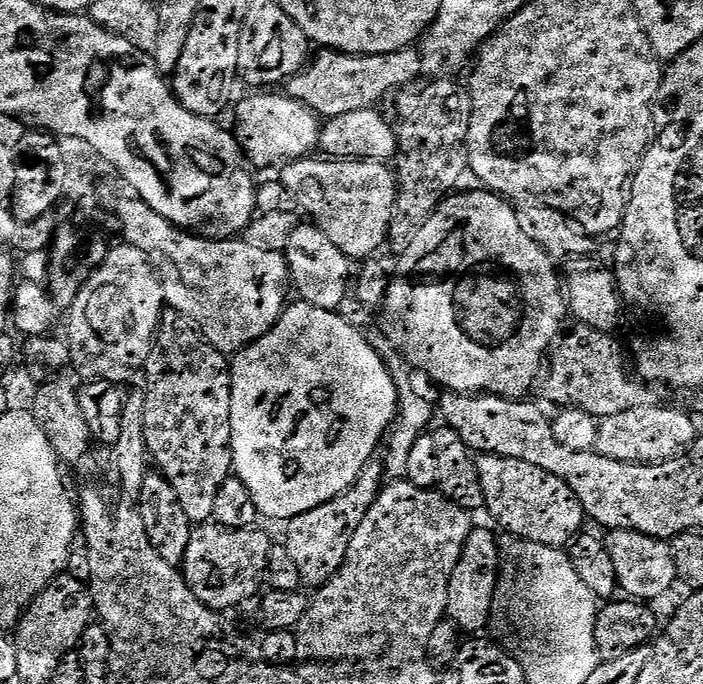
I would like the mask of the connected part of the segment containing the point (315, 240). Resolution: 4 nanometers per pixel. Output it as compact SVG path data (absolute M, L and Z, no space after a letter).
M311 222L297 223L282 255L288 266L291 287L292 284L296 287L300 295L297 297L303 303L331 312L343 309L344 299L350 296L350 277L354 272L354 264L346 254L342 254L342 250L338 250L338 246L334 246L334 242L330 242L330 238L326 238L326 234L322 234L320 228Z

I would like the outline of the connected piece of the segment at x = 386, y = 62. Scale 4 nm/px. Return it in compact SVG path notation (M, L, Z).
M412 46L385 56L358 56L350 52L331 50L320 50L317 53L317 56L315 53L299 72L288 77L286 95L305 104L321 118L350 114L350 110L371 108L377 105L377 101L387 92L414 83L420 72L422 73L421 53Z

